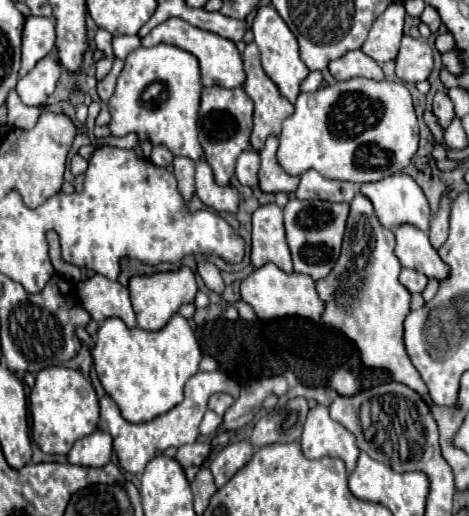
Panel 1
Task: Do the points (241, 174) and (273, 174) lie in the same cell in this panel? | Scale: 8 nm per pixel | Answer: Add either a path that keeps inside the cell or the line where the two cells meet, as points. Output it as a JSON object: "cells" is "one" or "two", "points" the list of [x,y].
{"cells":"two","points":[[257,151],[257,153],[260,155],[261,160],[260,169],[258,172],[259,186]]}

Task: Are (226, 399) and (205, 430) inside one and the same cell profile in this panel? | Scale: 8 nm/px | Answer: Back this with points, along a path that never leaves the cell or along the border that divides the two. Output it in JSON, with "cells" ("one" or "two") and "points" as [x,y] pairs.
{"cells":"two","points":[[209,409],[216,412],[216,414],[223,416]]}

